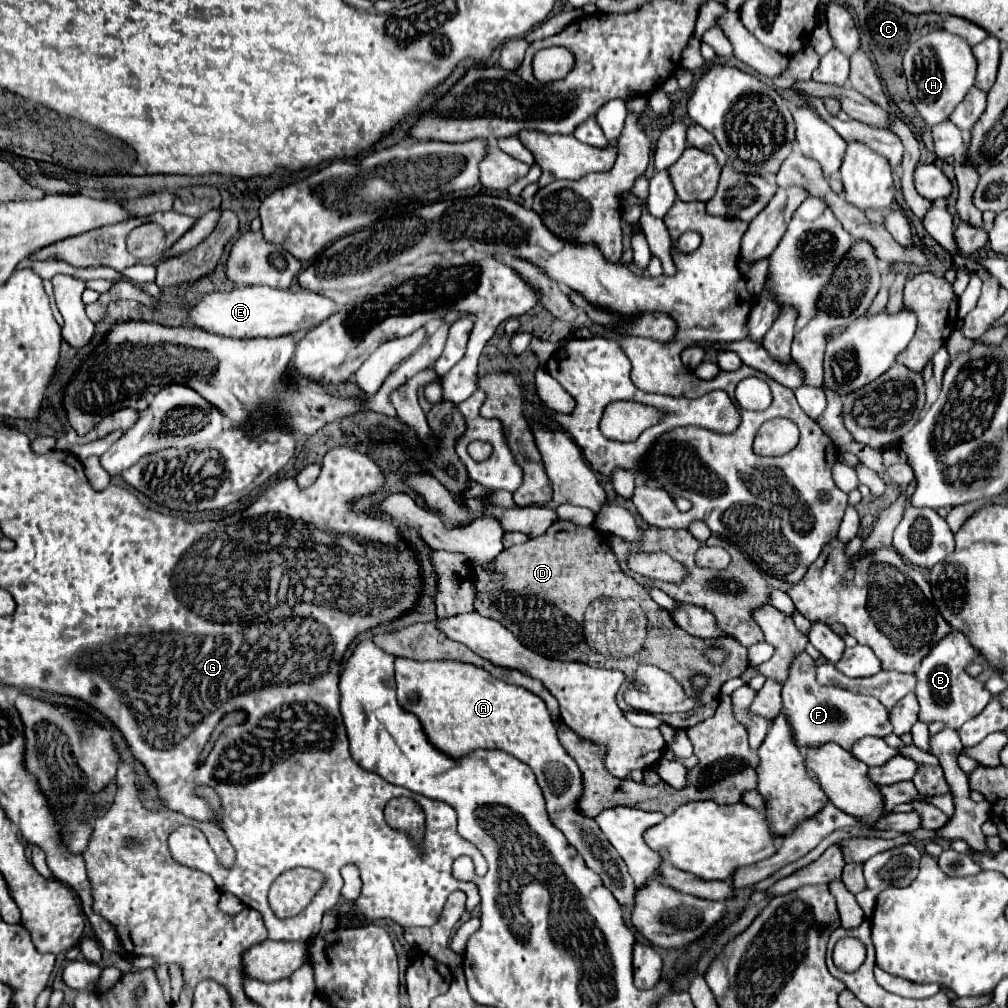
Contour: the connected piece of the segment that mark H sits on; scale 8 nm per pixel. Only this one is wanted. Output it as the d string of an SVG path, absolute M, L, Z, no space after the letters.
M935 30L909 46L903 56L903 72L907 76L911 100L927 124L935 126L949 118L955 106L975 84L975 66L975 56L965 38L949 34L947 30Z

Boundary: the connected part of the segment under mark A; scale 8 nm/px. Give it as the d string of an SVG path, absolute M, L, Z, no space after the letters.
M407 658L395 660L397 702L403 710L415 714L425 730L427 740L453 760L469 756L473 750L503 750L517 760L525 762L537 776L537 784L543 790L549 820L559 828L567 842L577 848L587 866L595 870L603 884L611 890L621 906L631 908L635 904L635 884L627 872L625 862L615 848L607 842L597 822L579 816L575 806L583 796L581 770L575 760L563 750L557 738L557 726L553 724L545 702L527 688L507 684L493 678L483 668L453 662L415 662Z

